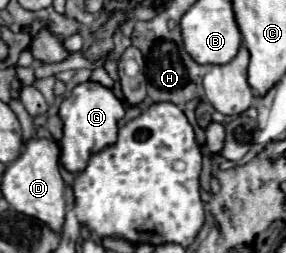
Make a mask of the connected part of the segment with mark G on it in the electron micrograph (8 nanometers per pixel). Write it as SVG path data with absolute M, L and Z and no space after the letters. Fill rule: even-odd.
M94 81L76 85L70 97L66 97L60 105L60 119L64 123L64 137L59 141L62 147L60 163L72 173L84 171L94 153L116 143L118 121L122 117L124 117L124 103L112 93L112 89Z

